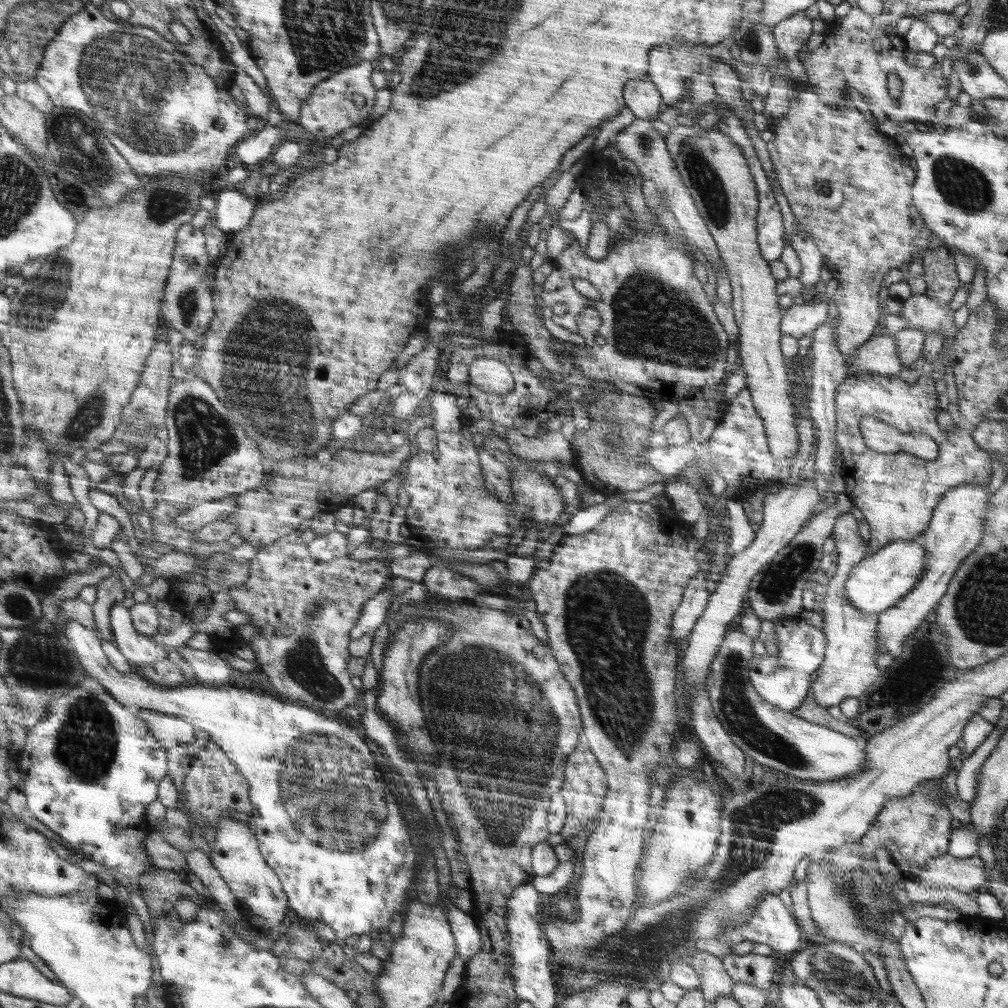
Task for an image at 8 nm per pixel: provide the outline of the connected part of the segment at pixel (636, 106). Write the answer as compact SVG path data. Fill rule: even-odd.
M648 75L628 81L623 97L635 117L648 119L650 122L659 119L658 112L662 106L661 94Z

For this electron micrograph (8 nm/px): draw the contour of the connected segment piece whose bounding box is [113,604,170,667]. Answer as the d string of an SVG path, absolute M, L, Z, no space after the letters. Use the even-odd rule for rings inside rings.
M120 604L113 609L115 643L136 666L156 665L170 659L169 650L157 645L145 633L135 628L131 608Z

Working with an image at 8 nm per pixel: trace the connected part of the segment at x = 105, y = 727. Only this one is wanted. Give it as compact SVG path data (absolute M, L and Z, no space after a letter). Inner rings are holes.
M87 674L86 679L82 679L74 689L68 694L62 695L60 698L54 699L50 705L50 713L42 719L37 726L30 728L28 731L27 744L20 751L18 756L18 767L21 772L19 787L24 791L29 798L29 807L32 812L47 825L52 827L52 830L61 834L73 846L76 846L77 851L82 853L86 858L99 862L108 868L110 871L117 871L118 874L123 874L131 879L139 879L140 876L145 876L156 867L154 861L148 855L148 849L143 843L146 842L148 834L152 831L151 814L152 802L156 802L160 798L160 784L166 778L168 770L170 770L170 758L168 758L168 747L164 745L157 736L151 731L148 721L144 717L140 717L141 709L135 709L126 706L120 702L102 682L96 677Z

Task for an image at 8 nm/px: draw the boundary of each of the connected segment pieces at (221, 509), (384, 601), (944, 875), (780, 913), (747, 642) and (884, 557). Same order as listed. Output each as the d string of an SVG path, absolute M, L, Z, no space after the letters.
M239 494L230 495L226 498L208 501L202 504L196 504L195 508L190 508L186 514L178 516L176 523L178 527L187 531L199 531L208 526L208 524L224 520L238 512L240 503L238 503Z
M392 587L385 588L367 601L367 606L364 606L364 611L360 616L359 624L350 632L352 640L358 640L366 633L373 634L385 622L388 609L395 599L394 596L396 596L396 592L392 594L392 591Z
M946 853L930 860L925 870L915 876L915 880L932 887L953 888L975 894L981 886L987 884L986 874L984 863L977 861L977 858L957 859Z
M764 896L758 902L756 912L750 916L746 924L734 924L716 938L729 944L740 944L746 940L770 945L775 952L794 952L800 946L800 926L794 916L784 908L778 896Z
M742 631L727 632L706 675L712 710L736 746L764 767L802 780L832 782L846 778L848 774L854 776L864 772L866 753L863 742L841 734L838 729L808 722L790 711L776 708L756 694L750 678L753 656L752 638Z
M914 538L910 542L894 541L890 545L864 557L850 570L845 584L845 600L858 612L864 615L878 615L894 607L908 592L917 586L920 577L924 576L928 556L924 550L924 538Z

